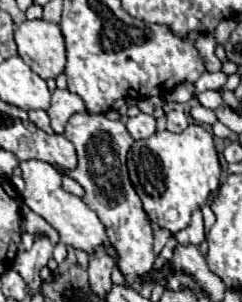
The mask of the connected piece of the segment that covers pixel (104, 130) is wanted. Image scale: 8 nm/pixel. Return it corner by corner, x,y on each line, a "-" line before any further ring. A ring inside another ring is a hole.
90,112
72,114
62,136
74,144
78,166
74,170
62,170
62,166
54,168
60,174
74,178
84,188
82,200
98,214
100,222
106,226
110,242
120,254
120,270
126,276
128,286
134,286
140,282
140,276
152,270
156,258
152,248
152,224
148,214
142,210
142,200
138,198
126,168
126,156
134,144
134,138
130,138
126,126
120,120
112,122
104,114

